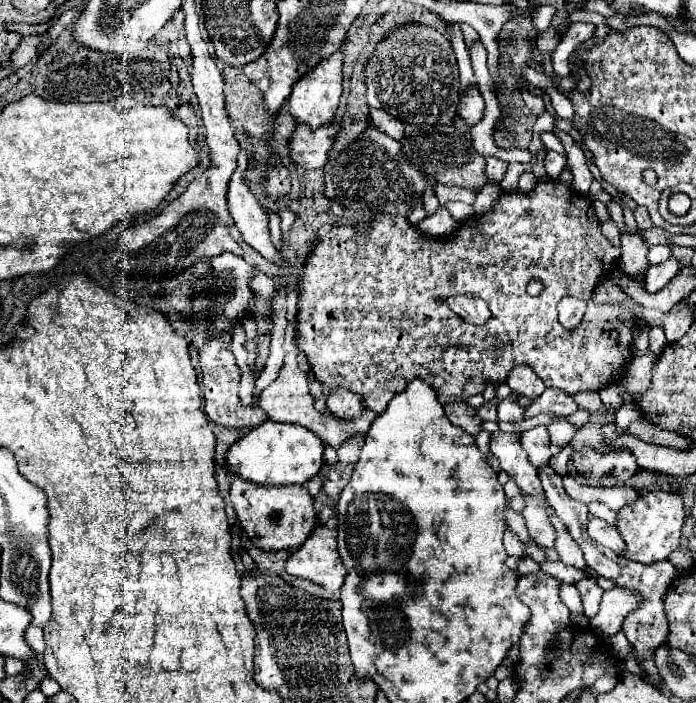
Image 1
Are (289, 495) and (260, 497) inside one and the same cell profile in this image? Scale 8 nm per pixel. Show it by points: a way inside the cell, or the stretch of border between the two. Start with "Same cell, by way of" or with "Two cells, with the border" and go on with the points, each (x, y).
Same cell, by way of (275, 497)

